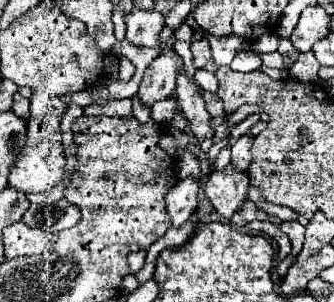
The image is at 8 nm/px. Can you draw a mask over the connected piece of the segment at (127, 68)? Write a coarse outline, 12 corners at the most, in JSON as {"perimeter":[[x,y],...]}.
{"perimeter":[[118,58],[119,79],[129,81],[136,68],[127,58]]}

